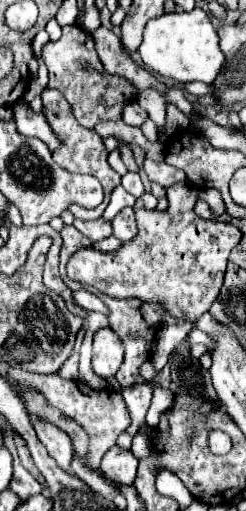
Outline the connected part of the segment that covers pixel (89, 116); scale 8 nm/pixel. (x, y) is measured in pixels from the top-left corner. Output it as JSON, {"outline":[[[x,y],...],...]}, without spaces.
{"outline":[[[77,24],[65,26],[63,36],[57,42],[47,42],[43,46],[43,60],[49,70],[49,88],[57,88],[67,98],[79,124],[89,130],[93,130],[99,122],[121,120],[123,114],[105,114],[105,112],[113,108],[125,108],[131,102],[131,98],[137,96],[137,88],[133,88],[129,80],[113,76],[103,68],[95,52],[93,36]]]}

